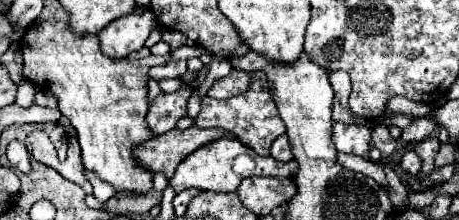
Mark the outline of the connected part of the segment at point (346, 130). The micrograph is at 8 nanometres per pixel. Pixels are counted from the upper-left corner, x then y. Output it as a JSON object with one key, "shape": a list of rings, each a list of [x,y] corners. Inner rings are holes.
{"shape":[[[335,123],[333,127],[333,143],[341,153],[365,155],[371,143],[371,129],[361,125],[345,125]]]}

